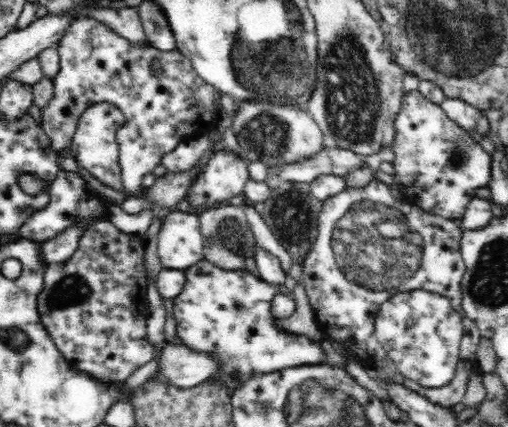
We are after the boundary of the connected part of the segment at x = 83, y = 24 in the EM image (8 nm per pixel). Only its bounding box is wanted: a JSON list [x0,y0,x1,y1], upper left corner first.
[41,16,221,196]

